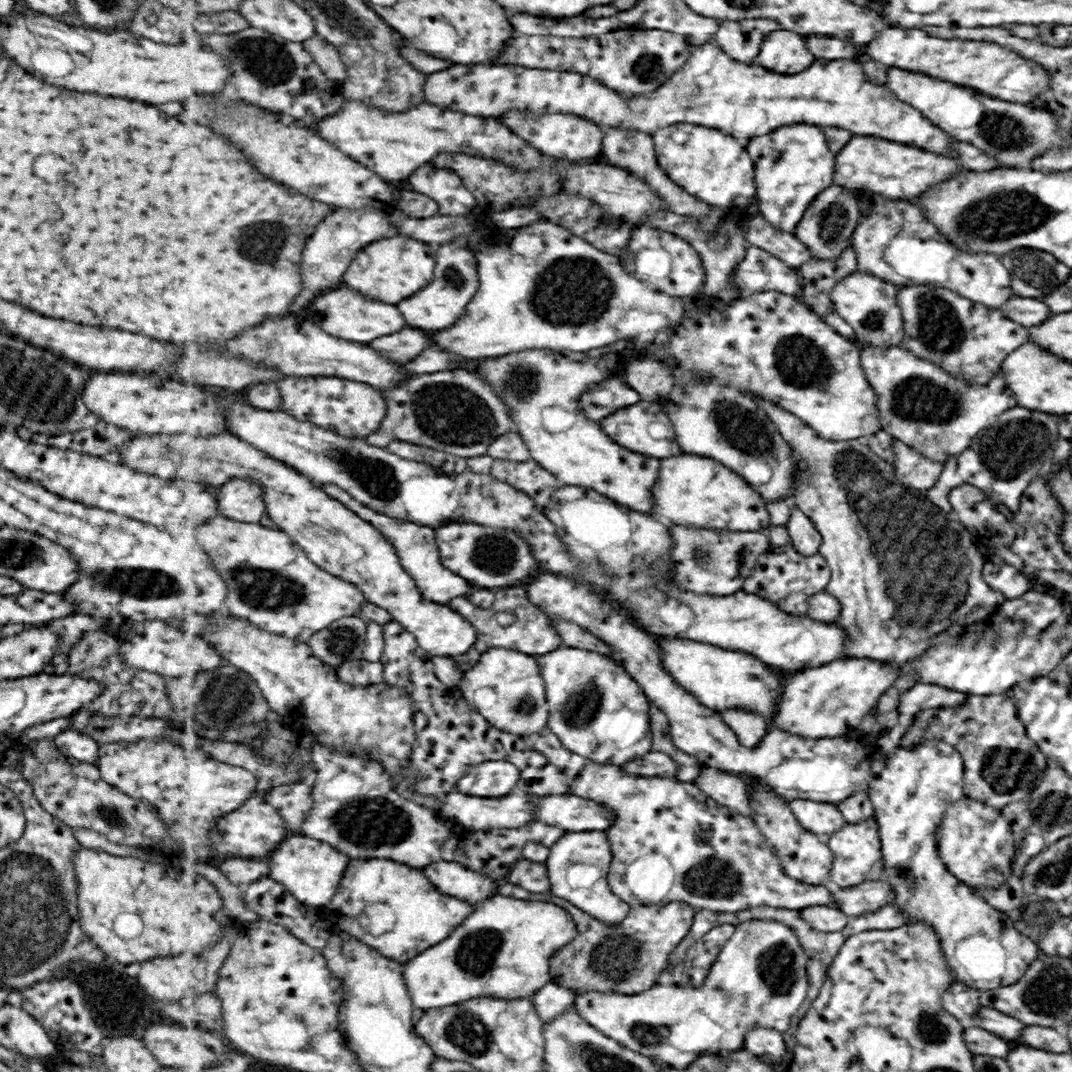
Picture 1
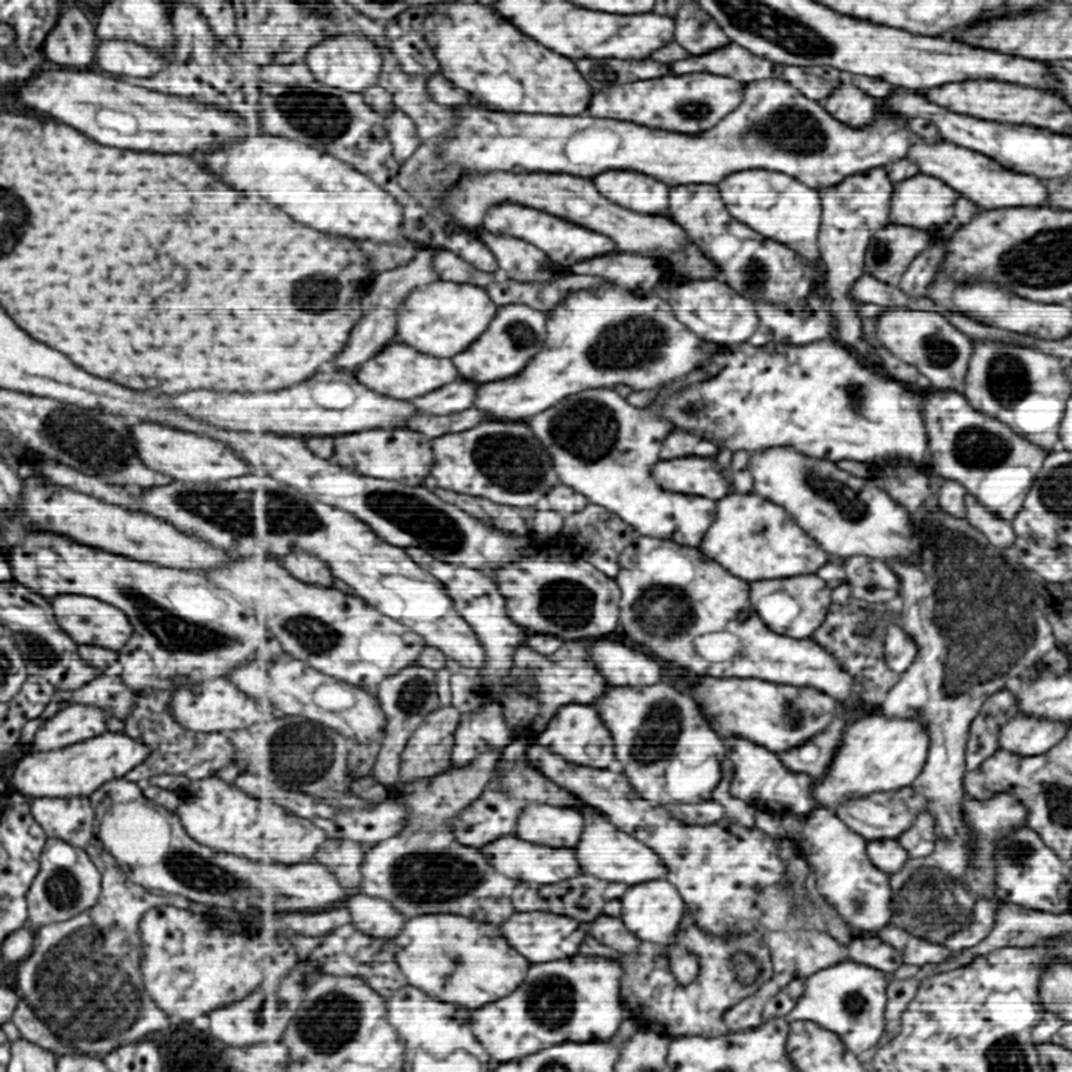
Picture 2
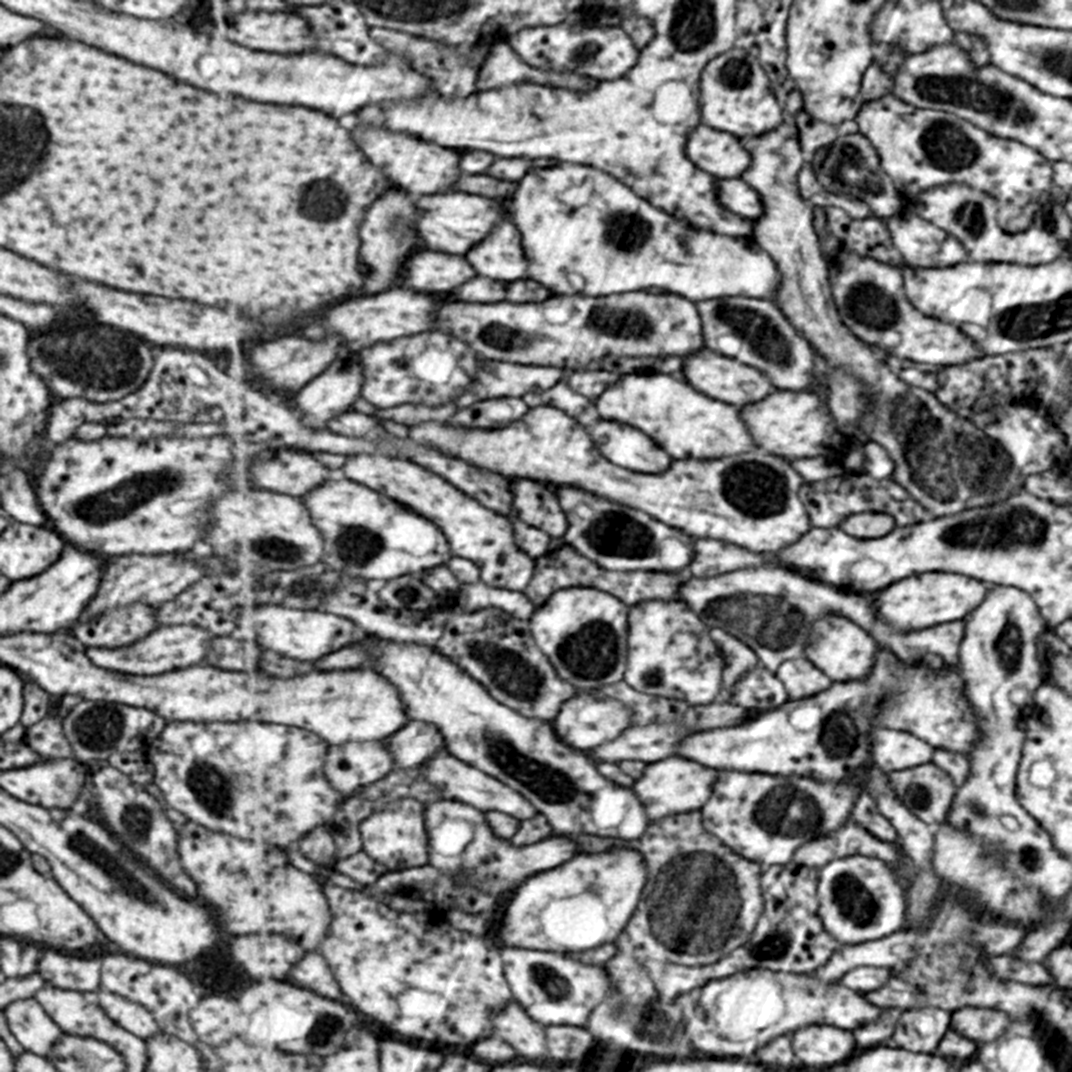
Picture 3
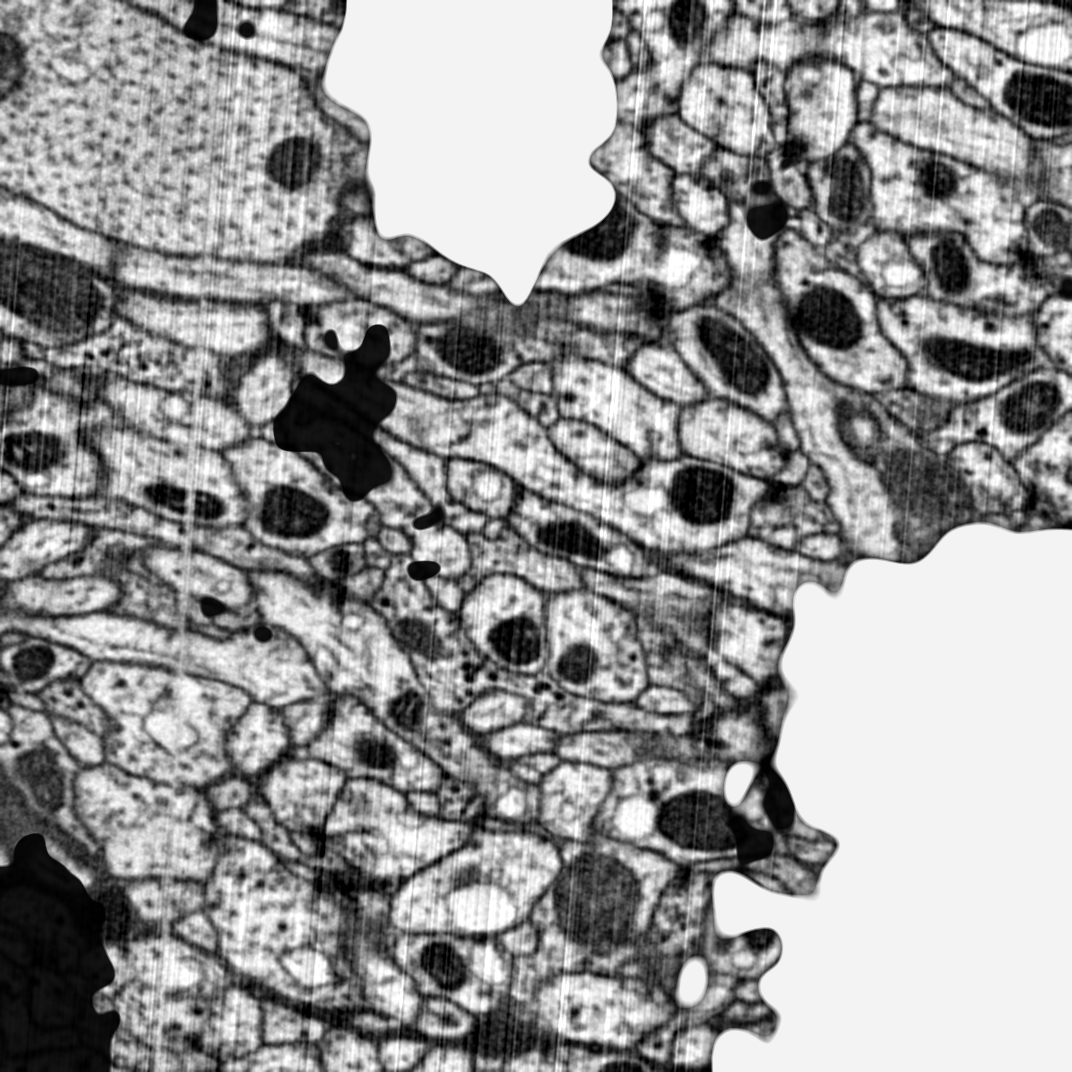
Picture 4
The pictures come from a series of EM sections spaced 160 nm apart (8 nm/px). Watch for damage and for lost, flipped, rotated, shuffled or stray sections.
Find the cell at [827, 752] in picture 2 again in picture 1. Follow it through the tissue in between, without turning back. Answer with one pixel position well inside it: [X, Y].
[750, 727]

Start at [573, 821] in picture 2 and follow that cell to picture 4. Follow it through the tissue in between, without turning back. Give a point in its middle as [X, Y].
[495, 710]

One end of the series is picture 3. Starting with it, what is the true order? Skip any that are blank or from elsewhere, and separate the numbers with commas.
3, 4, 1, 2

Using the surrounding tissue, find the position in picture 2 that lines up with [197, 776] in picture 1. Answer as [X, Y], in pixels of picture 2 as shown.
[274, 831]

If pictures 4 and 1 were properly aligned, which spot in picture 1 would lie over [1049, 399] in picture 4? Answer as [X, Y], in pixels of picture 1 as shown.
[1041, 436]

